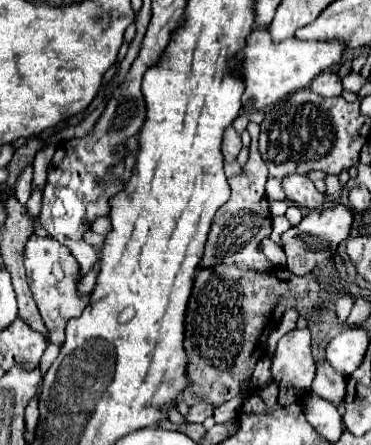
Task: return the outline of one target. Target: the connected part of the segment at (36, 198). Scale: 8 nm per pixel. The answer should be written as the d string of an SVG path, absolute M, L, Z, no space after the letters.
M34 189L28 203L26 203L26 209L28 209L28 215L36 221L40 217L40 209L42 209L42 189Z

